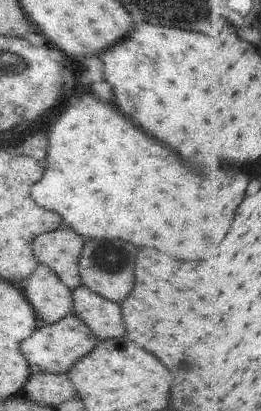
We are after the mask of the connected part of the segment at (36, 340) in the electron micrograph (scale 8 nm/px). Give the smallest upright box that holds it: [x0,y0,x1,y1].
[20,314,98,374]

